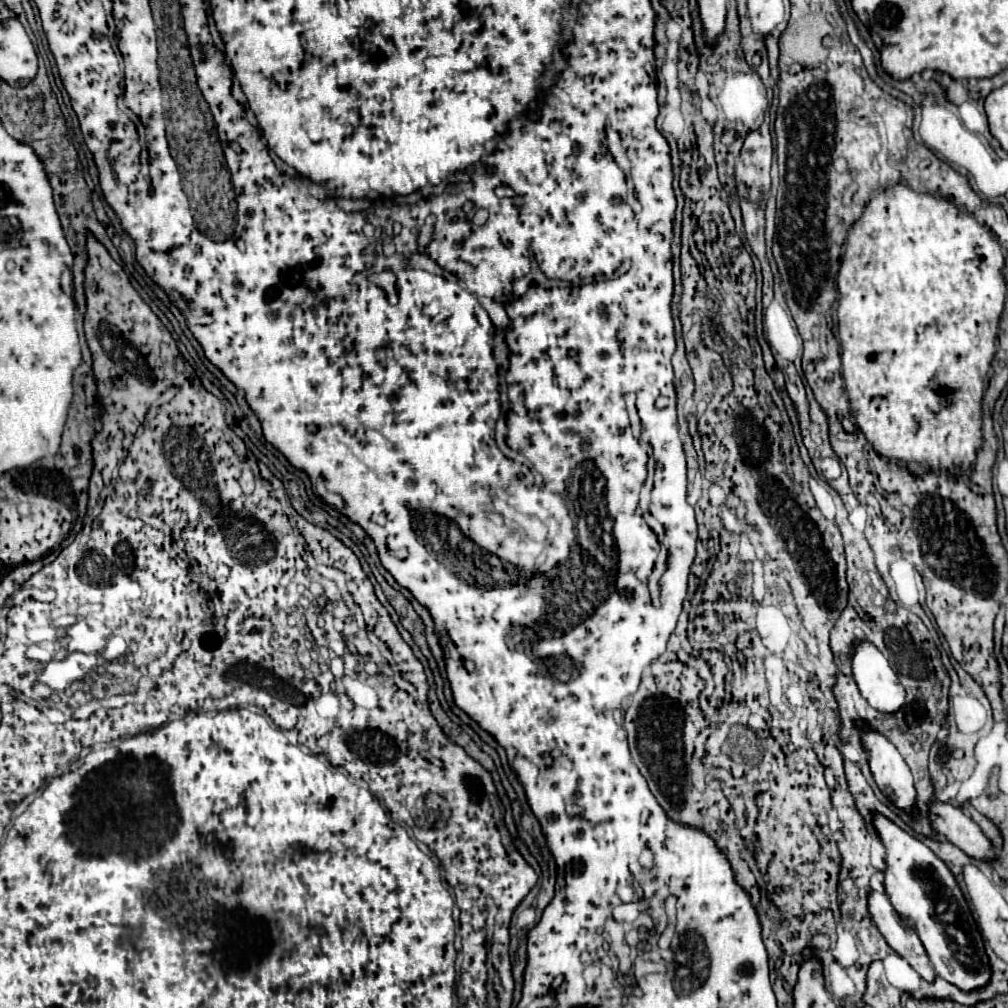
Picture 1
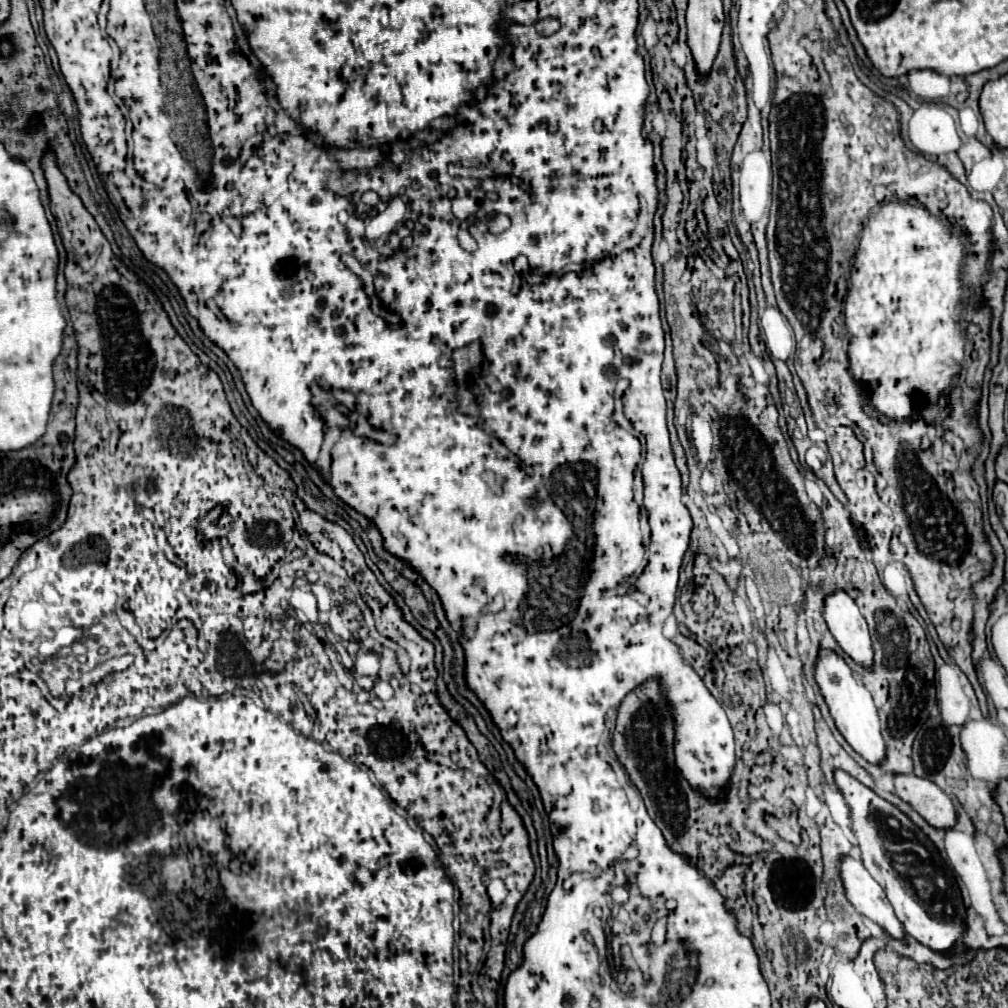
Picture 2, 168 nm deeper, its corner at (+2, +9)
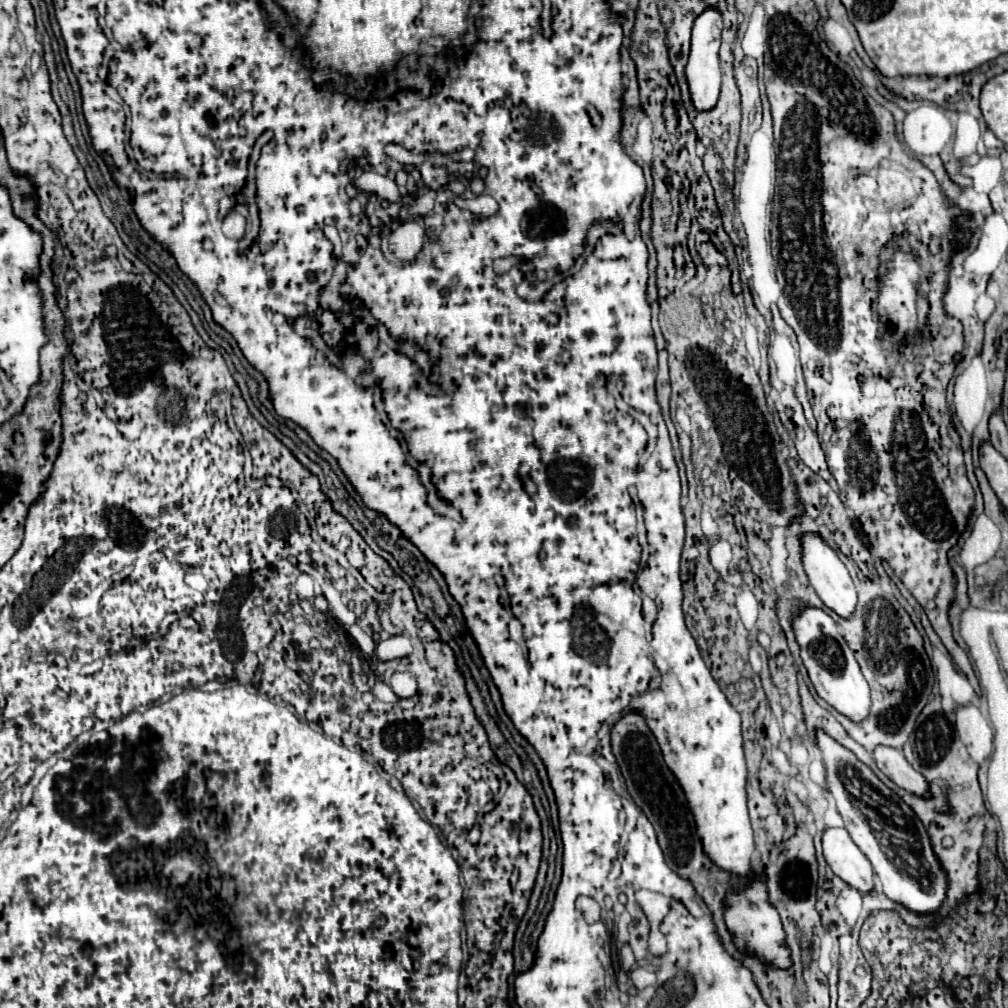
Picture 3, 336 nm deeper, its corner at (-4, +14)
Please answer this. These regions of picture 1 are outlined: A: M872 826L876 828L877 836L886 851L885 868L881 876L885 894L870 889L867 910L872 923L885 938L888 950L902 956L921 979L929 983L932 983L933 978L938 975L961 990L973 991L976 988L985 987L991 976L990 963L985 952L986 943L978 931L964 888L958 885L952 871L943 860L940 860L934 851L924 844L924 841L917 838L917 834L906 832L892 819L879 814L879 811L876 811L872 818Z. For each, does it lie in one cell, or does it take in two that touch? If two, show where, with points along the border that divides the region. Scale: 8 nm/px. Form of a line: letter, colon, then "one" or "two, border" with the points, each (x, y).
A: two, border (885, 893), (895, 912), (918, 936), (927, 954), (929, 963), (937, 974)

